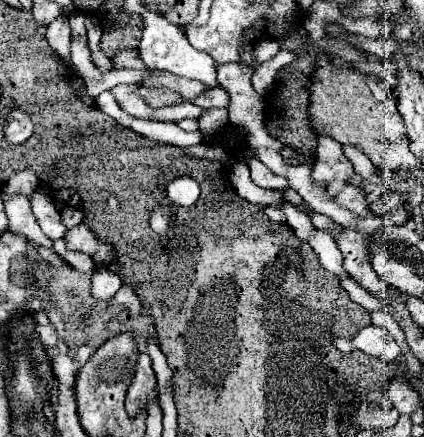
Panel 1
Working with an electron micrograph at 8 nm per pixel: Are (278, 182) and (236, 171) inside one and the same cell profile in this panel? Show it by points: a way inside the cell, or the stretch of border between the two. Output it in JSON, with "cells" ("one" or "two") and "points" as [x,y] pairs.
{"cells":"two","points":[[248,163],[248,167],[250,168],[251,180],[255,184],[257,184],[257,186],[260,186],[261,188],[277,189],[278,191],[281,191]]}

